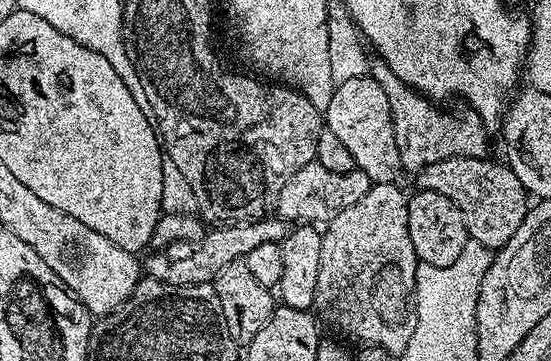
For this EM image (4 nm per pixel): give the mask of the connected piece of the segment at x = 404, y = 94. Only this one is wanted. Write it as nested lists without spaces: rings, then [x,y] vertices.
[[[374,62],[369,75],[381,86],[389,100],[389,111],[393,115],[393,135],[397,135],[397,151],[401,151],[403,169],[418,171],[429,167],[429,163],[441,163],[441,159],[454,157],[487,157],[489,130],[483,120],[473,111],[446,113],[436,102],[426,99],[404,83],[385,63]]]

